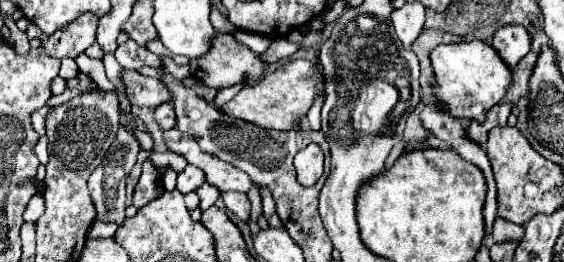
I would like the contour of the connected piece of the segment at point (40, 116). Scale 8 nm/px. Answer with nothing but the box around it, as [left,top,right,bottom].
[32,107,50,135]

